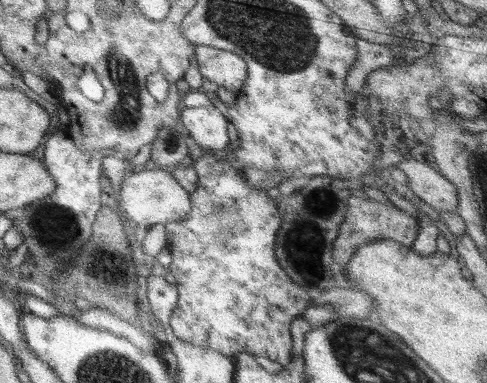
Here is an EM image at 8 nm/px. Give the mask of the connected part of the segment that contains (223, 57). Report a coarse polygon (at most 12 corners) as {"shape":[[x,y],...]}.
{"shape":[[196,45],[200,74],[234,92],[248,67],[232,51]]}

